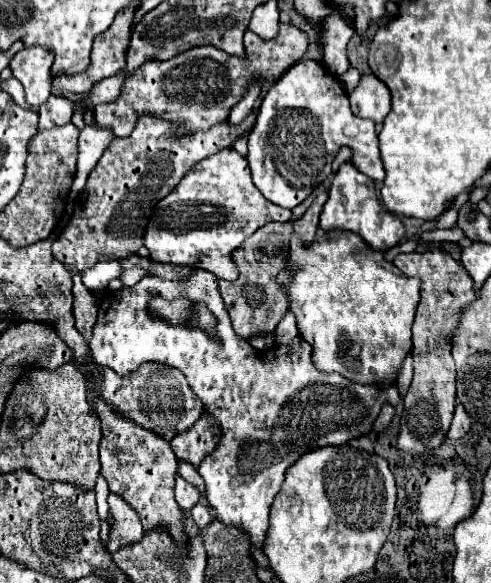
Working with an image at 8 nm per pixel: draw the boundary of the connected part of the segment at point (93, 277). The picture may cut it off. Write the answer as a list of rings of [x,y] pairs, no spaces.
[[[108,260],[104,264],[96,264],[96,268],[86,268],[82,272],[82,282],[88,290],[92,290],[94,296],[100,296],[108,288],[110,280],[120,278],[120,276],[122,276],[120,262]]]

